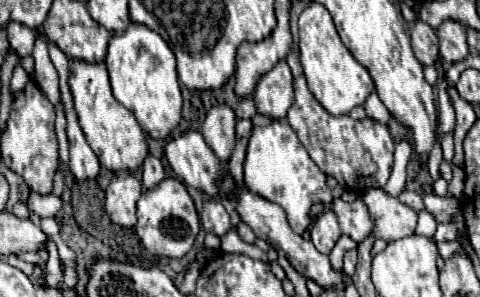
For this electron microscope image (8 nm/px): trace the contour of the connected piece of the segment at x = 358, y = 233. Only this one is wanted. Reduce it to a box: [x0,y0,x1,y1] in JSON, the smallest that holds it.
[333,198,373,242]

